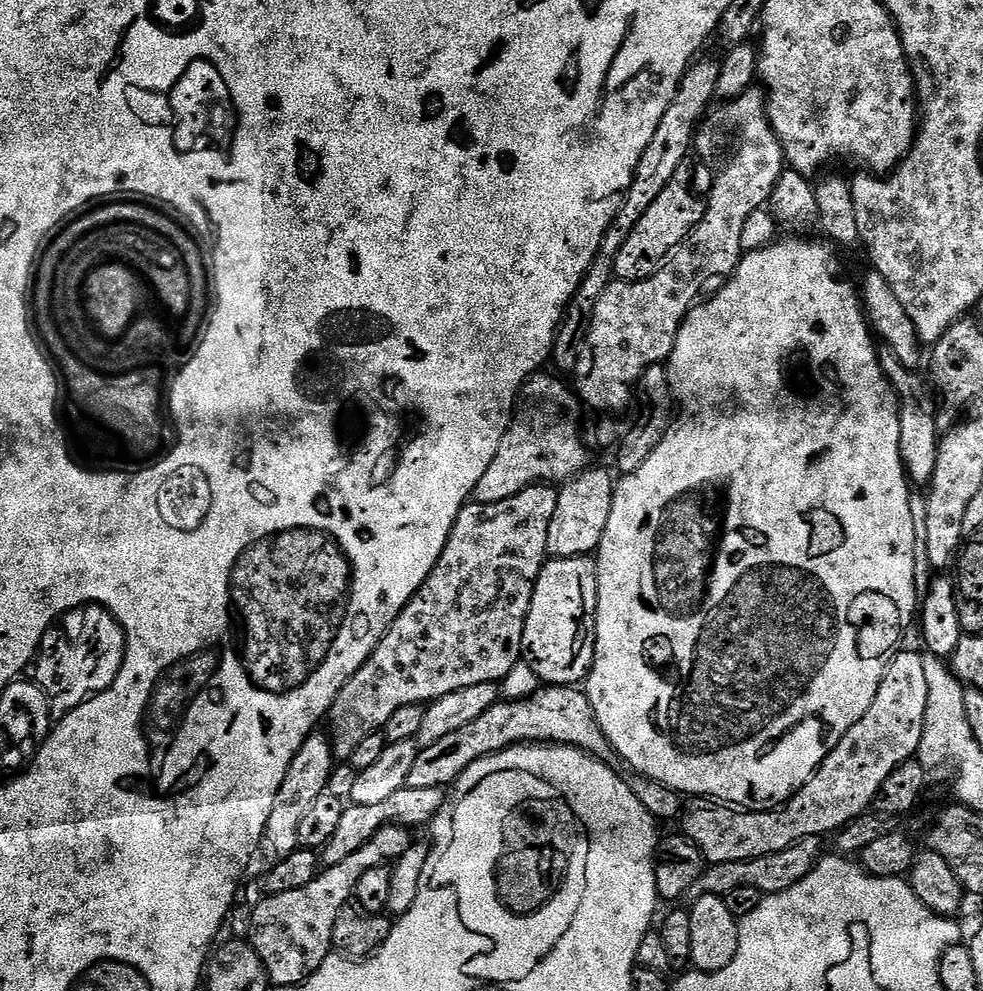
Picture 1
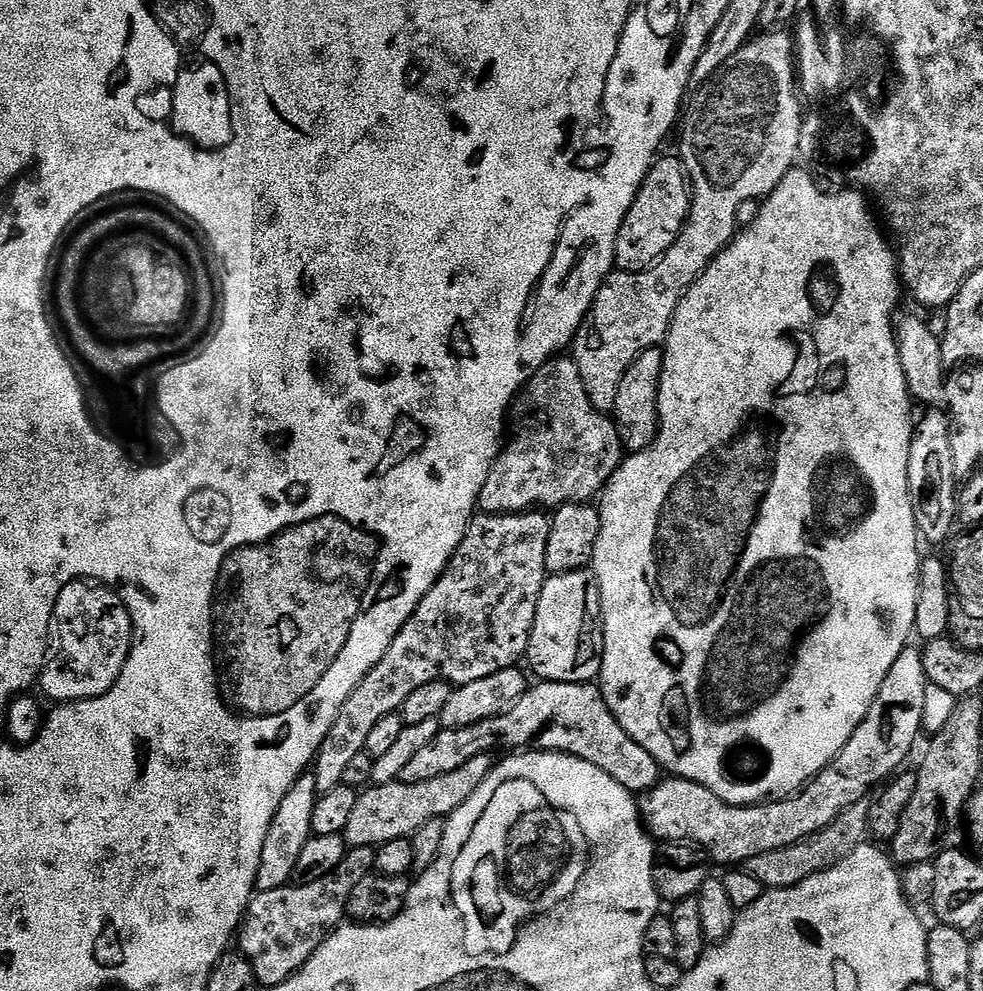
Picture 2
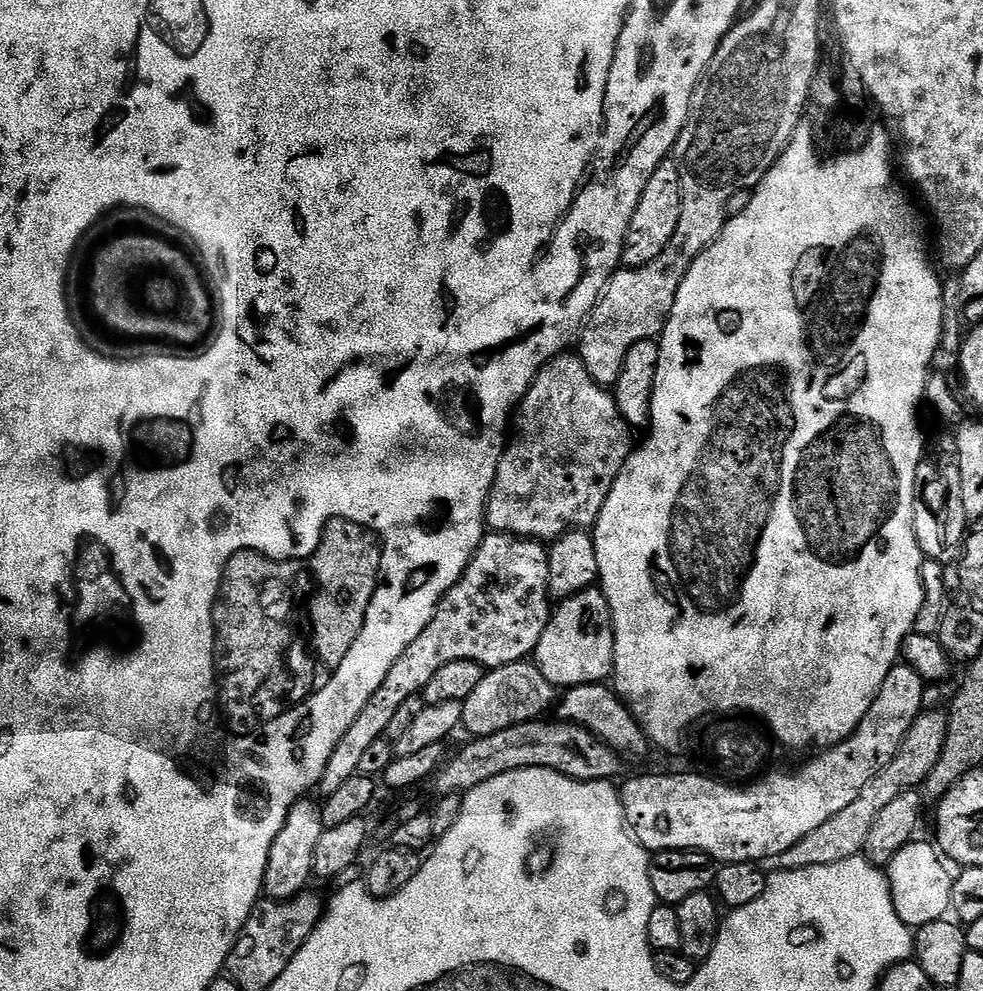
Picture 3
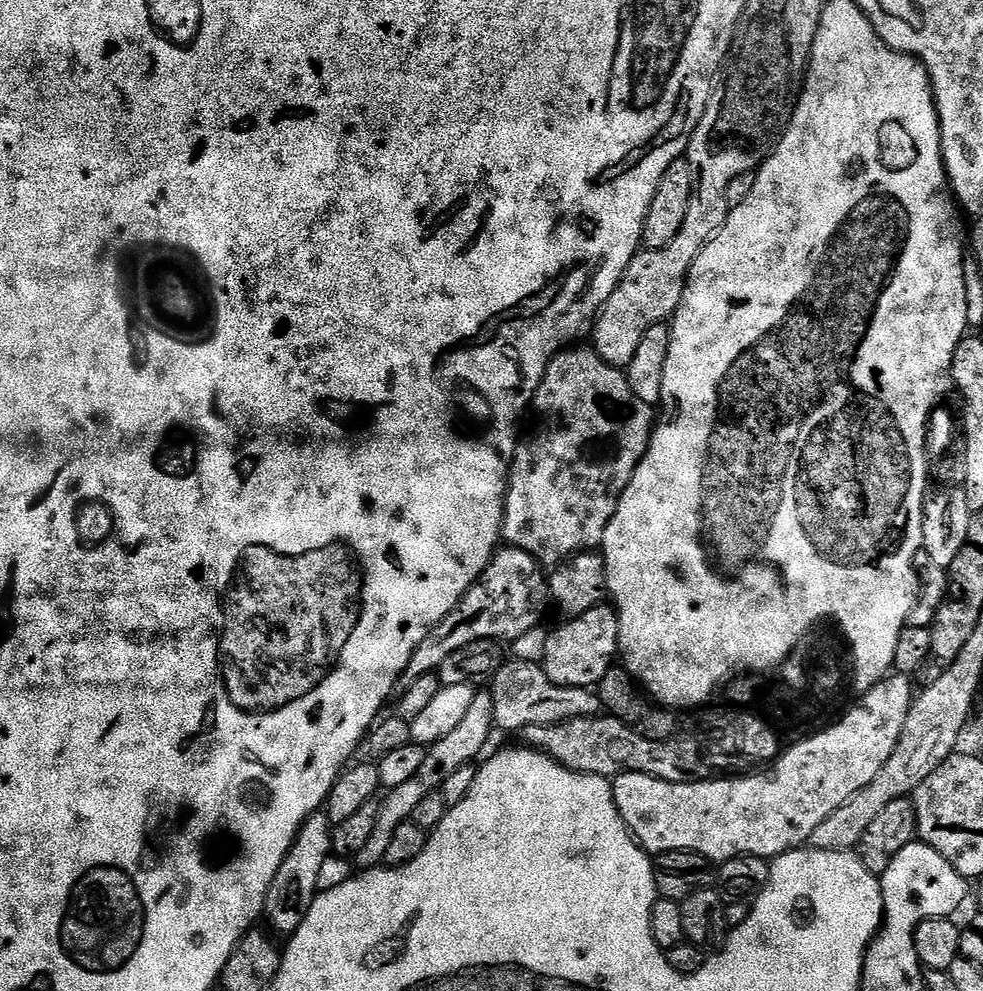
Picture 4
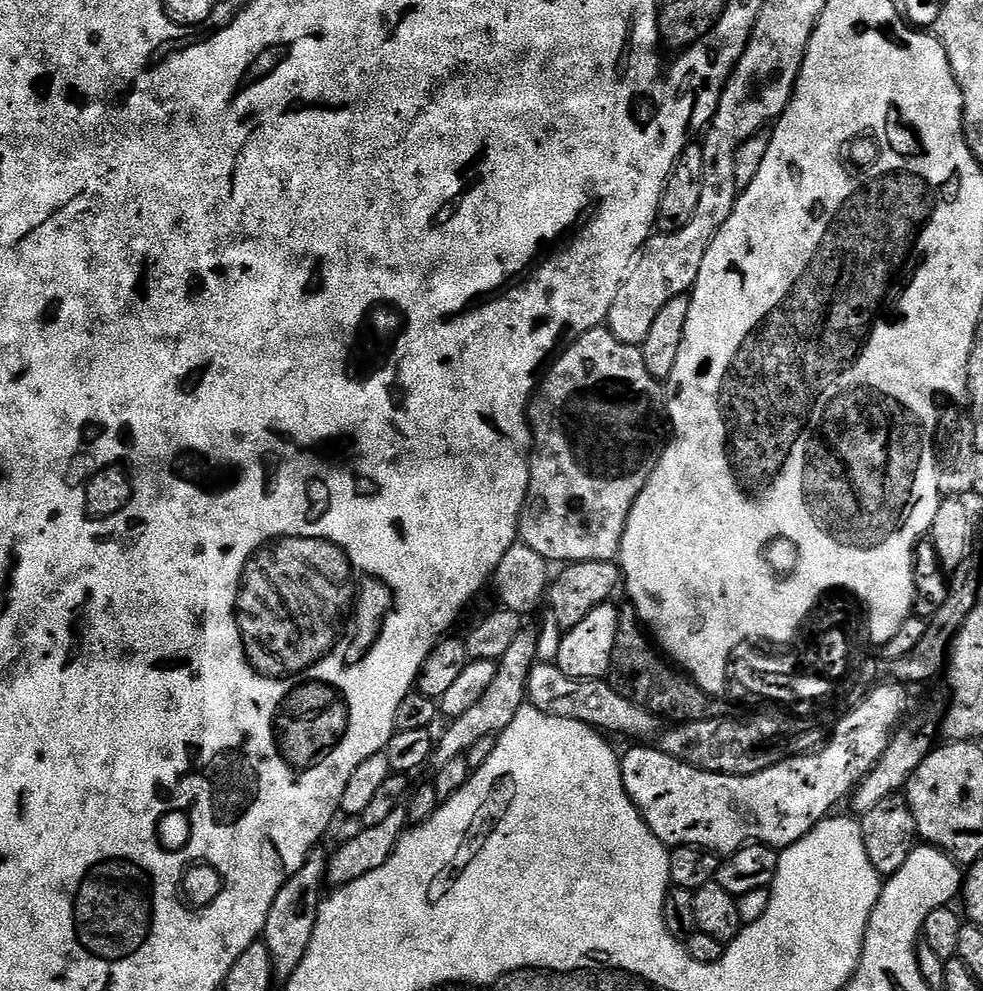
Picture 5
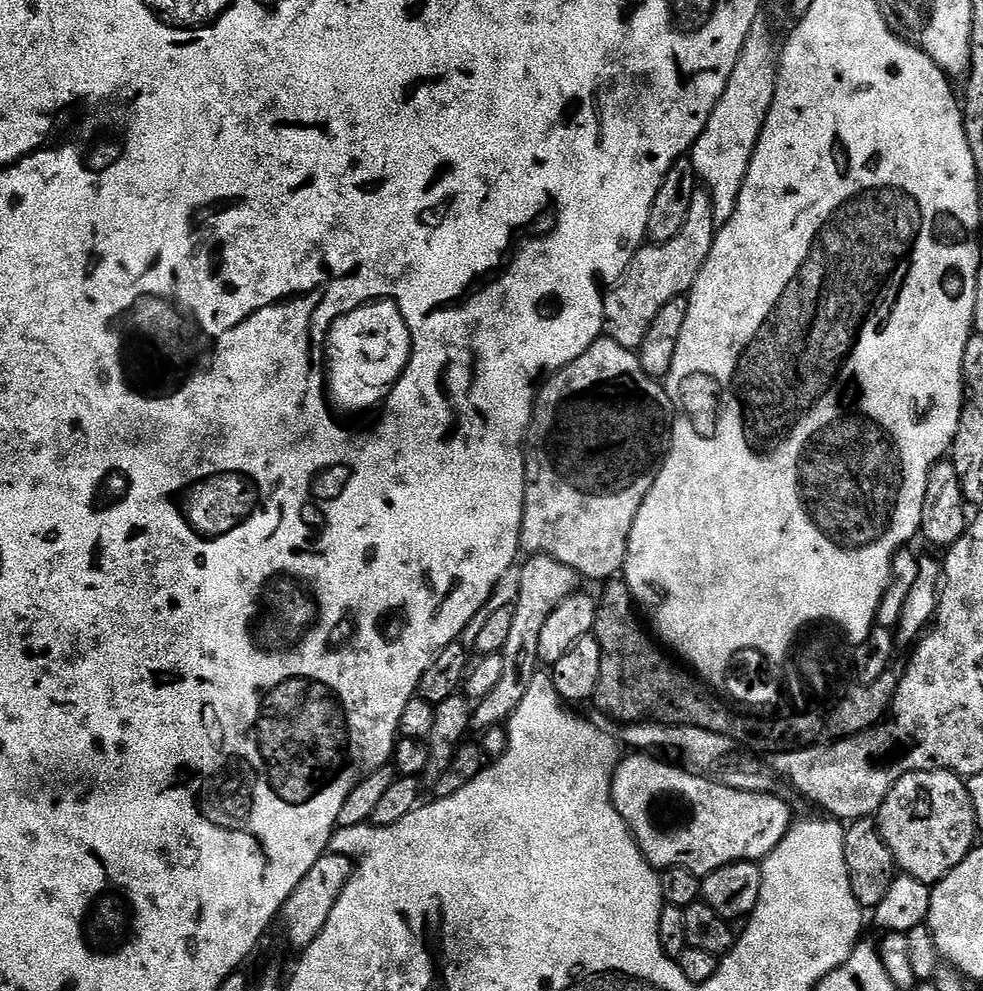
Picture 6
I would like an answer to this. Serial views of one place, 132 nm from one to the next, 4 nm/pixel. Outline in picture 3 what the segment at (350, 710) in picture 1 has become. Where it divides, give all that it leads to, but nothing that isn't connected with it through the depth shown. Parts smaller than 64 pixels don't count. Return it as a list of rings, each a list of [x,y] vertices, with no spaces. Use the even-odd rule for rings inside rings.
[[[489,531],[476,553],[473,554],[471,562],[466,566],[460,581],[440,600],[434,618],[430,618],[426,630],[422,630],[422,634],[418,634],[418,638],[414,638],[414,642],[406,646],[402,658],[398,658],[398,662],[390,666],[390,674],[386,674],[386,682],[382,682],[378,690],[374,690],[362,714],[358,714],[350,730],[342,734],[342,742],[334,746],[334,754],[330,754],[330,762],[326,762],[326,770],[318,785],[321,797],[326,798],[330,794],[335,794],[345,782],[350,782],[350,778],[358,775],[365,751],[373,742],[387,733],[390,718],[394,718],[398,706],[402,706],[406,698],[423,693],[426,682],[430,682],[430,678],[434,678],[434,673],[442,670],[446,662],[469,660],[478,662],[486,670],[491,670],[507,664],[527,661],[535,653],[538,642],[548,625],[550,615],[548,600],[550,601],[548,548],[541,541],[530,540],[527,536],[512,536],[508,532]]]

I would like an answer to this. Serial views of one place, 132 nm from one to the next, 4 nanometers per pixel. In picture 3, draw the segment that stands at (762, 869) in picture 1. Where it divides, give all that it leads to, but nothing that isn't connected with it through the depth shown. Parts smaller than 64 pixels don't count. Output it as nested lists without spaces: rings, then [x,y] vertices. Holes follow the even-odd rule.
[[[921,711],[919,718],[910,726],[894,759],[885,768],[880,769],[874,778],[870,778],[870,782],[866,782],[862,794],[858,794],[858,798],[854,798],[854,802],[850,802],[846,810],[838,810],[834,818],[822,822],[818,830],[810,830],[810,834],[798,838],[794,846],[790,846],[788,850],[777,856],[774,860],[777,869],[802,870],[810,866],[830,866],[834,862],[849,860],[863,853],[866,834],[870,834],[870,826],[874,826],[874,818],[878,818],[881,810],[890,802],[894,802],[898,794],[919,789],[930,774],[930,770],[934,770],[942,754],[942,746],[946,742],[948,733],[948,717],[943,711],[941,713],[928,711]]]

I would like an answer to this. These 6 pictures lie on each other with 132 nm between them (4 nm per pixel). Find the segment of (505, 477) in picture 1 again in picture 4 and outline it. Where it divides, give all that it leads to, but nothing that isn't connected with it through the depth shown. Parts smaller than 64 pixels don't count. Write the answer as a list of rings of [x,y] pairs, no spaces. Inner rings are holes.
[[[580,346],[557,352],[546,366],[546,374],[530,405],[531,411],[536,411],[536,425],[525,440],[523,437],[517,443],[508,469],[503,539],[513,548],[526,550],[544,566],[555,566],[578,552],[603,545],[606,526],[614,518],[620,495],[652,441],[653,409],[630,390],[627,375],[606,363],[591,347],[576,347]]]

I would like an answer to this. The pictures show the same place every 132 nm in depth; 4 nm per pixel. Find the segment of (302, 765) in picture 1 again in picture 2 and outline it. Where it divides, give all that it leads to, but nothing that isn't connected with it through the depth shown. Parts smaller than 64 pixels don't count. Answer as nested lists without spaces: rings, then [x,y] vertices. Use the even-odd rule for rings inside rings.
[[[305,774],[296,779],[294,786],[290,786],[286,798],[282,798],[266,830],[266,842],[262,842],[262,858],[256,875],[256,892],[278,890],[295,877],[298,854],[302,854],[302,846],[306,846],[306,842],[312,836],[310,818],[314,816],[317,795],[315,775]]]

